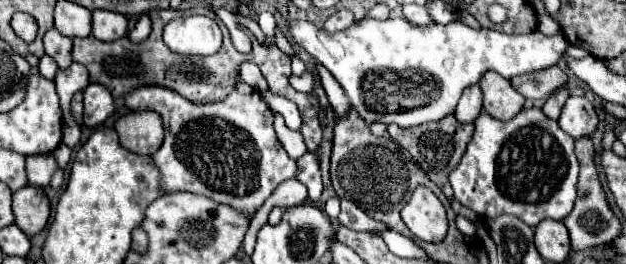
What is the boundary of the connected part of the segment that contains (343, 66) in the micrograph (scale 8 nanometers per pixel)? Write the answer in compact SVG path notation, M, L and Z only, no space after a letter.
M287 18L291 38L307 50L317 62L321 62L341 84L341 88L347 92L351 104L359 112L359 116L371 124L371 122L383 122L383 124L399 124L401 128L419 126L425 122L441 120L447 114L455 112L455 106L461 98L461 92L467 86L473 86L481 80L481 76L487 70L493 70L507 80L519 74L527 72L539 72L555 66L561 60L561 54L569 46L563 34L557 36L543 36L539 30L531 32L529 36L511 36L503 34L491 28L471 28L463 24L461 20L453 20L445 26L441 24L429 24L429 26L415 26L407 22L405 18L387 18L387 20L375 20L375 18L361 18L355 20L349 28L341 32L325 32L317 26L313 26L307 20L291 20Z

